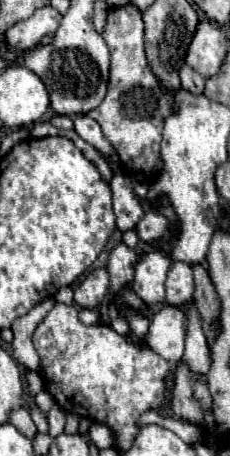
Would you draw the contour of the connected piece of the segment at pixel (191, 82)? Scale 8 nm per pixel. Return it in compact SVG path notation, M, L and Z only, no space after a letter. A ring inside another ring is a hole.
M182 65L180 69L180 79L182 79L182 87L190 93L196 93L200 95L204 91L204 77L198 75L198 71L194 71L192 67L188 65Z

